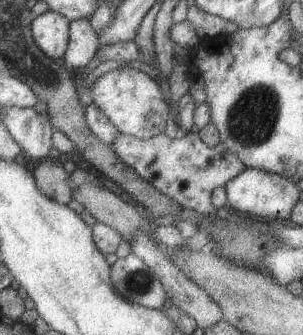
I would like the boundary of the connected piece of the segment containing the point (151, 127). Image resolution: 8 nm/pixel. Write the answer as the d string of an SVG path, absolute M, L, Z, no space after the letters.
M122 66L100 76L89 88L92 101L124 134L150 139L163 134L170 119L170 105L160 91L158 81L138 69Z

